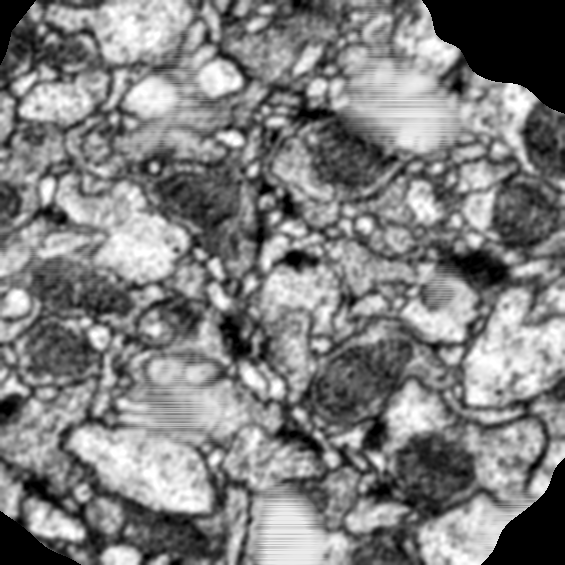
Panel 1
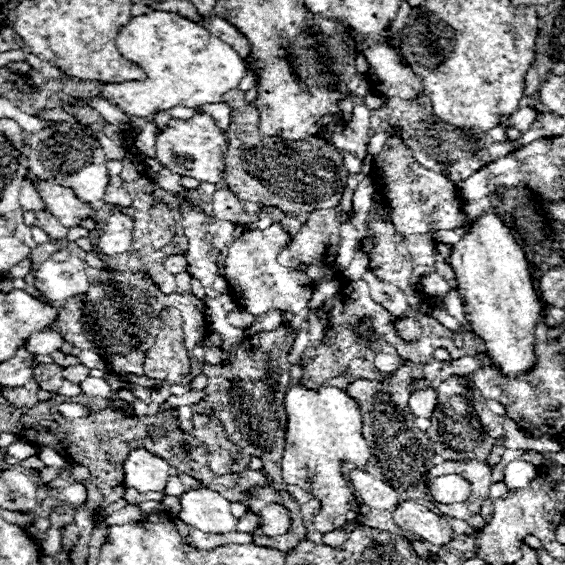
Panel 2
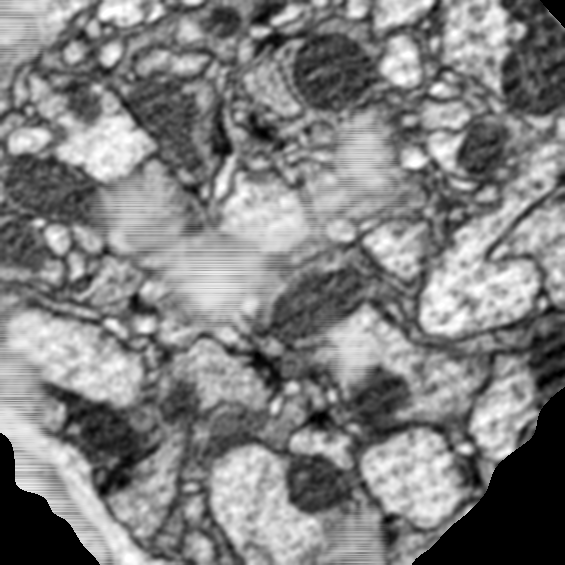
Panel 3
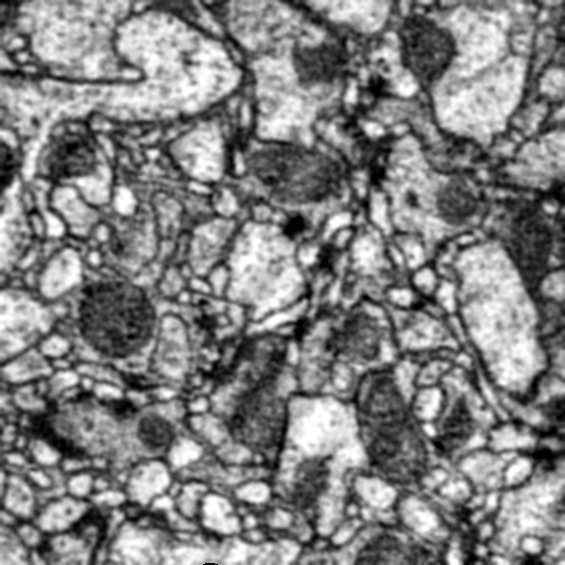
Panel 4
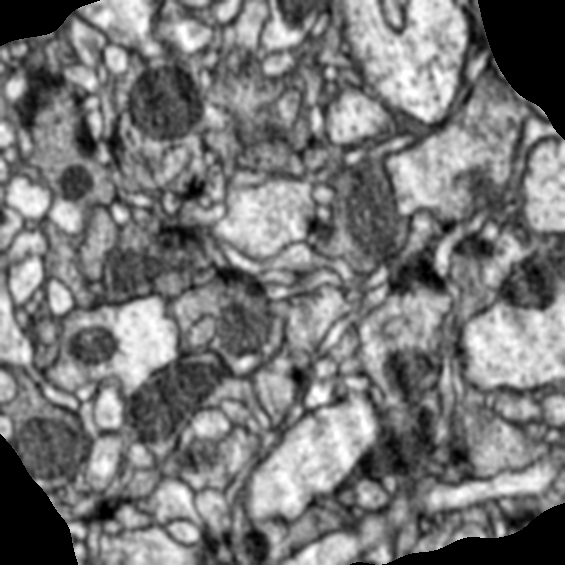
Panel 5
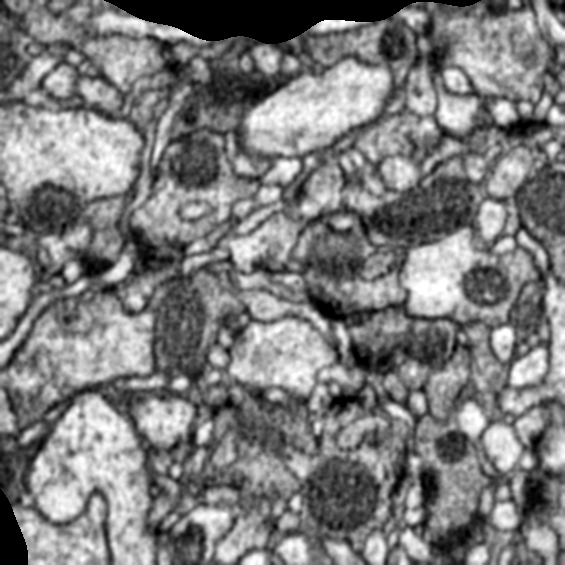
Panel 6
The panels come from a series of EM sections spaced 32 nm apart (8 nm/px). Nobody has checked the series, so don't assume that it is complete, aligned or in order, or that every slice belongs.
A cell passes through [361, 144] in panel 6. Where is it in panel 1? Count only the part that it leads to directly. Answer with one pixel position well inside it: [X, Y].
[53, 351]

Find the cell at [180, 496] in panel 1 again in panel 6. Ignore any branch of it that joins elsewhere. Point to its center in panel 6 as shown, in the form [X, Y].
[311, 112]

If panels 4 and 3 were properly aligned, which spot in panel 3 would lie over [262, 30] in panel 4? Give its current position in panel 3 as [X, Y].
[440, 376]

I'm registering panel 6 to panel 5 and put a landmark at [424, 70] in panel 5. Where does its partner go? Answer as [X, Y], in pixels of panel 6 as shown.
[85, 445]

